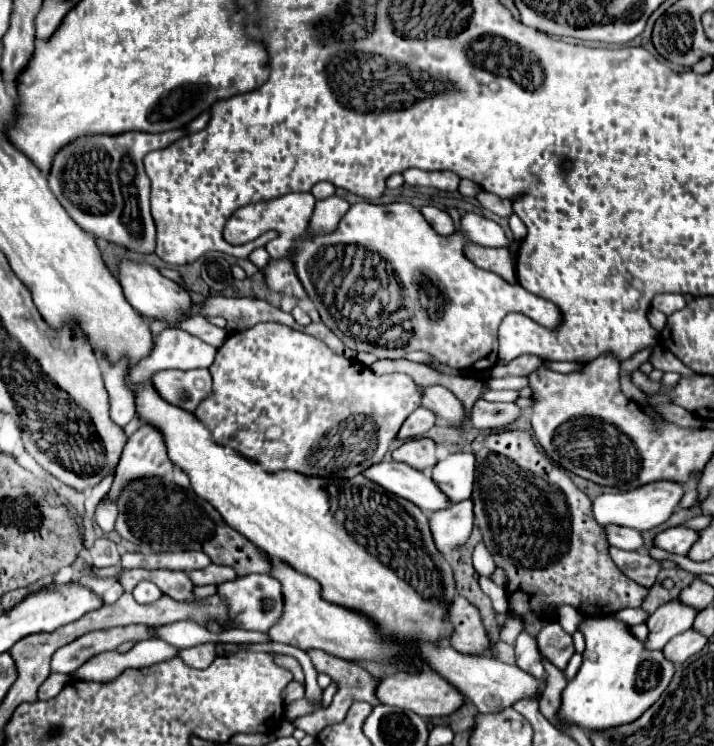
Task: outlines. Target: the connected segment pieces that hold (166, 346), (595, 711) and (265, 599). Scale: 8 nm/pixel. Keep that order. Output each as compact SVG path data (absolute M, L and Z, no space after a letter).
M166 329L154 339L148 357L132 367L132 383L144 383L152 373L166 369L200 369L214 363L216 349L202 339L182 331Z
M582 615L578 623L578 631L586 639L586 649L582 653L582 667L578 669L576 677L566 685L562 693L562 709L560 717L572 725L580 725L582 729L608 729L608 727L618 727L624 723L632 723L634 719L640 717L652 703L658 701L658 697L664 693L668 687L676 667L672 661L664 657L662 651L652 651L646 649L642 641L638 641L632 633L630 627L614 617L586 617Z
M246 575L244 579L234 579L228 583L218 585L220 599L224 599L228 607L228 629L244 629L244 631L260 631L266 633L276 617L282 611L282 597L280 597L280 583L270 575Z

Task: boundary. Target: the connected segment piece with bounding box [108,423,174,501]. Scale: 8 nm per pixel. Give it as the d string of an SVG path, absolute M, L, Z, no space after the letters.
M142 423L140 429L124 445L108 495L112 501L116 501L116 495L120 495L120 487L124 487L128 479L138 479L142 475L166 475L172 471L174 465L166 455L162 433L156 427Z

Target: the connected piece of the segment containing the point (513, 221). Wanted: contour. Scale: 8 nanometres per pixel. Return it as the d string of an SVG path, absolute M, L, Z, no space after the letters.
M516 215L509 217L508 222L512 233L514 233L514 239L516 239L516 241L522 241L522 239L526 237L526 227L524 227L524 223L522 223Z

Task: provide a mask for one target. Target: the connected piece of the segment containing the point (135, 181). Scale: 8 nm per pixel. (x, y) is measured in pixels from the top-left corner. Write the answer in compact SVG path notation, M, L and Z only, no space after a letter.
M186 129L164 133L126 131L120 135L82 135L54 155L48 171L48 185L60 205L84 231L138 253L154 253L156 227L150 215L150 179L142 159L150 151L172 145L182 139L182 135L186 135Z

